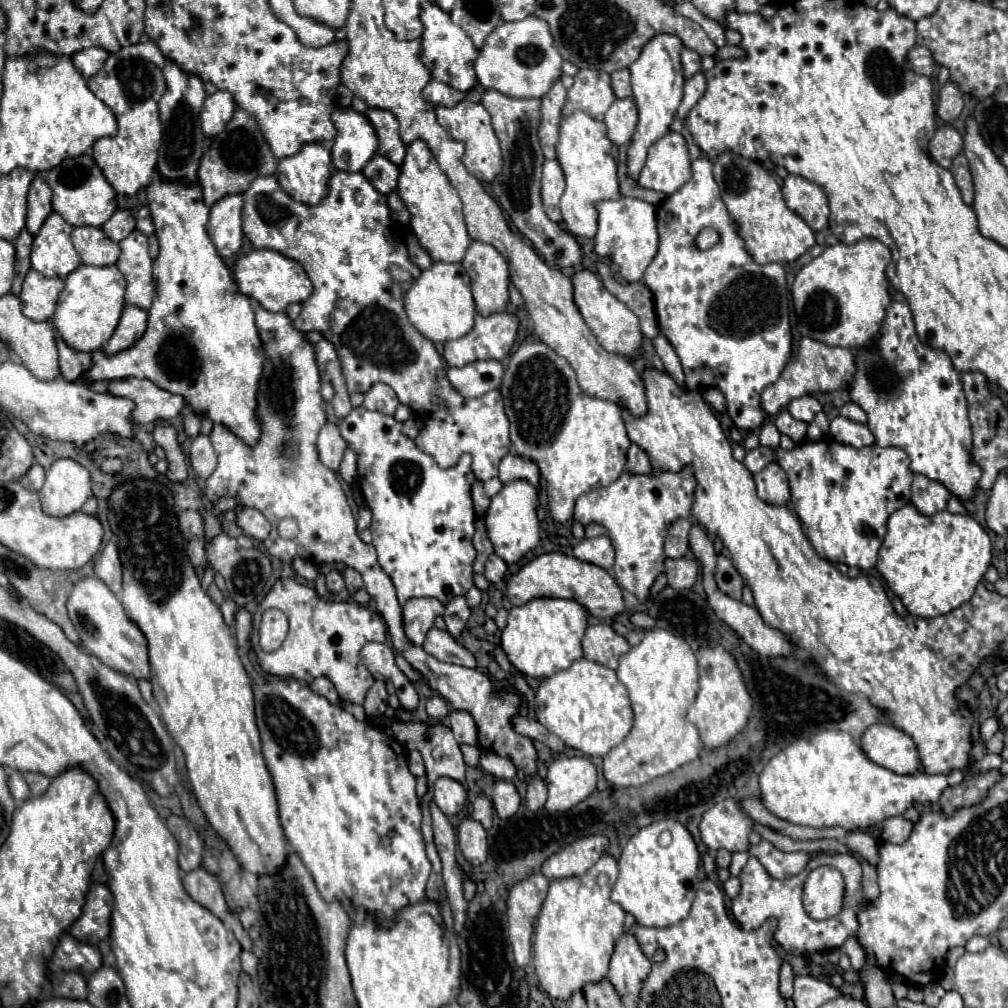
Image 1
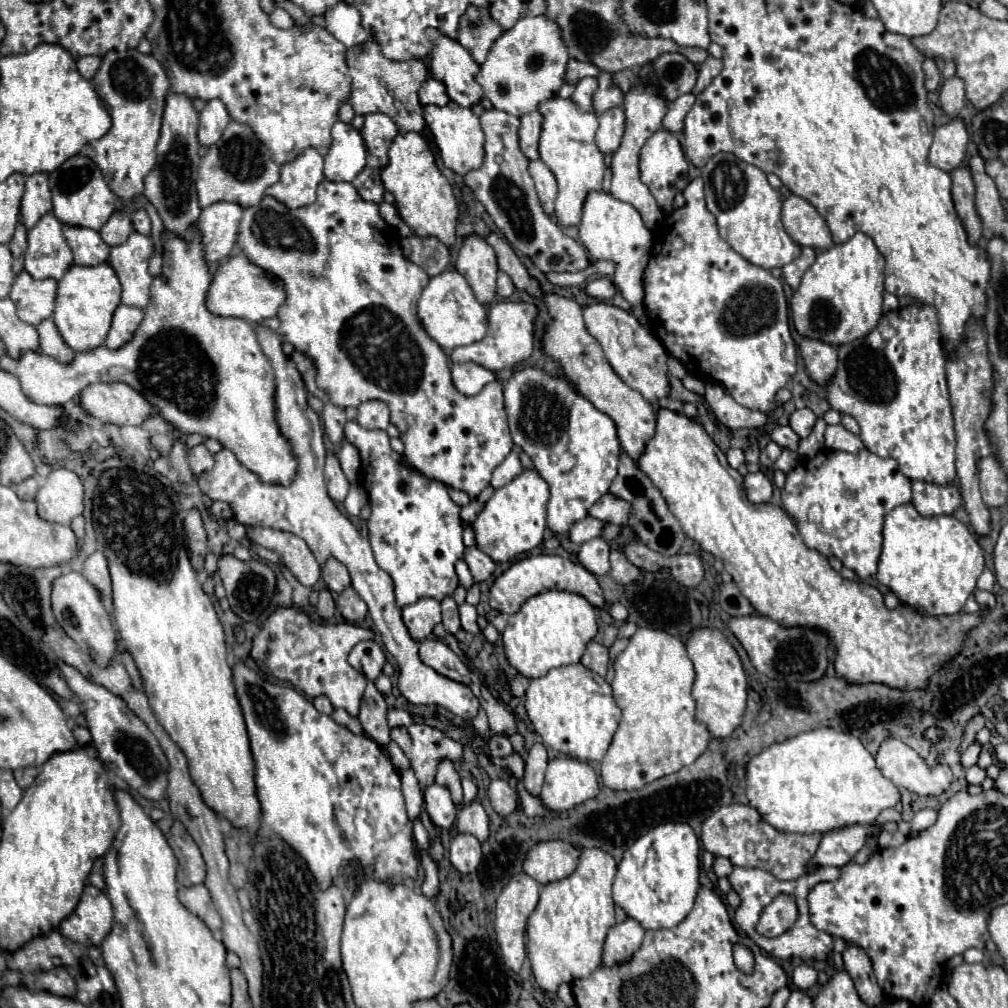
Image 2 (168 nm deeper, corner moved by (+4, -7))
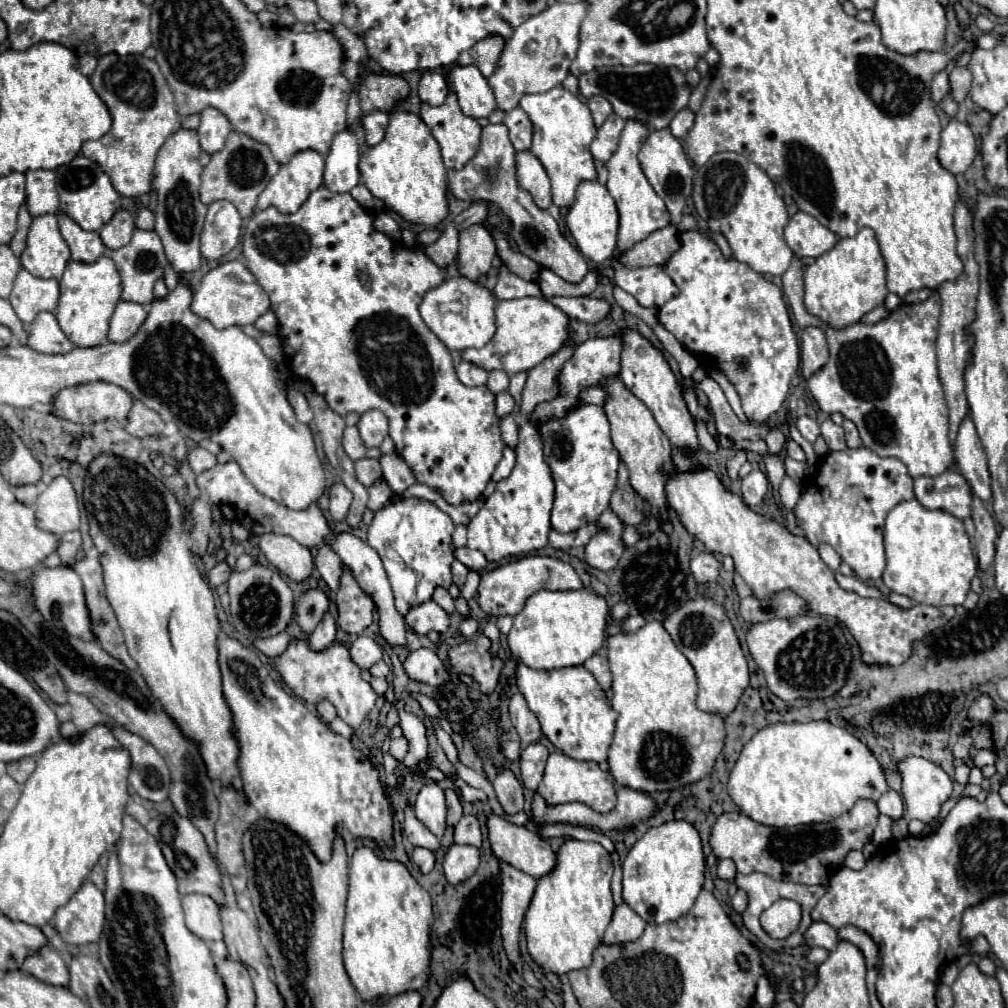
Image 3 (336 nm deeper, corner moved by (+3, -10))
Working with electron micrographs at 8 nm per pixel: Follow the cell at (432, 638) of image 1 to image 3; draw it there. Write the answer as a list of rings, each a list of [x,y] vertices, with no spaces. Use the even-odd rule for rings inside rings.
[[[419,648],[419,650],[411,652],[405,660],[405,672],[409,674],[409,678],[413,678],[417,682],[425,682],[425,684],[433,684],[433,686],[443,686],[443,684],[451,682],[451,674],[449,674],[447,666],[437,656],[437,652],[429,650],[429,648]]]

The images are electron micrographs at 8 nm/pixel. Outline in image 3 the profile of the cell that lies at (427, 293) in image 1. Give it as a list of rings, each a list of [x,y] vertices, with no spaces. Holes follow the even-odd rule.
[[[455,276],[443,280],[437,288],[431,288],[423,296],[419,312],[423,322],[449,350],[461,352],[465,348],[483,348],[491,340],[491,336],[495,334],[495,304],[497,300],[487,288],[463,276]]]

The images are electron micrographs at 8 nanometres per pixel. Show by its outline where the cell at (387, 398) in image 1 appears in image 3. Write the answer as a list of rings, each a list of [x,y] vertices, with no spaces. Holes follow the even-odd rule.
[[[369,410],[369,412],[361,414],[357,428],[359,428],[361,438],[367,448],[381,446],[383,438],[387,436],[387,416],[379,410]]]

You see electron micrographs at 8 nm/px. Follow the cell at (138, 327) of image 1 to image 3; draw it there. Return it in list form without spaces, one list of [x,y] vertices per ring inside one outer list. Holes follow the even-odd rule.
[[[121,300],[111,316],[109,342],[115,342],[115,344],[127,342],[139,330],[139,324],[143,324],[145,318],[147,318],[147,312],[141,304],[127,304]]]

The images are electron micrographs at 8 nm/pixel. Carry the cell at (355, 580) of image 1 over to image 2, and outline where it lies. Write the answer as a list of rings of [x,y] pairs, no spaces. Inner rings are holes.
[[[328,559],[322,565],[322,579],[328,585],[328,589],[334,593],[342,593],[342,589],[346,589],[350,585],[350,575],[348,575],[346,567],[336,559]]]

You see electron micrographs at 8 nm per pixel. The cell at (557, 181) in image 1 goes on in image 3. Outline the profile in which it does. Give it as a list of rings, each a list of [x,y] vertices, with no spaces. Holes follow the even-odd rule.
[[[529,150],[517,152],[517,180],[539,208],[547,210],[551,206],[551,180],[539,158]]]

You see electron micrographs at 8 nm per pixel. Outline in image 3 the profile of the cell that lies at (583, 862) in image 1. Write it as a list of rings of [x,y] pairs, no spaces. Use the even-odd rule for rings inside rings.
[[[493,814],[489,816],[487,828],[491,850],[503,862],[519,868],[521,872],[541,878],[557,866],[557,854],[551,850],[551,846],[525,826],[515,826]]]

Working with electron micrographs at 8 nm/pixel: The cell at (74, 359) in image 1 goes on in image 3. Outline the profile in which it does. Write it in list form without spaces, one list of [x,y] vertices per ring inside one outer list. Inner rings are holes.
[[[41,312],[29,326],[29,342],[27,346],[43,352],[43,354],[67,354],[75,346],[69,342],[69,338],[63,334],[63,330],[57,324],[57,318],[51,312]]]

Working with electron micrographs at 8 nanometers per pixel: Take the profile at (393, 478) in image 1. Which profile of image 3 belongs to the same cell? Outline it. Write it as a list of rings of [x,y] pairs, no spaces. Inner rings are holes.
[[[395,494],[381,510],[375,512],[367,530],[367,542],[383,560],[387,570],[395,606],[405,616],[411,608],[427,602],[437,586],[451,586],[451,562],[455,560],[453,520],[441,512],[433,502],[421,498],[401,498]]]

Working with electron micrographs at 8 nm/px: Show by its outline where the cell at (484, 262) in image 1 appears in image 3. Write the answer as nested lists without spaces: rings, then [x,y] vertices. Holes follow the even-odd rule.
[[[473,224],[459,234],[457,268],[461,276],[473,282],[477,282],[481,276],[487,276],[495,254],[497,254],[495,240],[485,226]]]

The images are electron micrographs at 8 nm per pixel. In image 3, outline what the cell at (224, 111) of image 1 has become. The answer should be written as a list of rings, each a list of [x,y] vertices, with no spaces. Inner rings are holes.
[[[205,108],[201,112],[201,124],[197,128],[197,134],[199,134],[201,148],[207,154],[219,152],[219,148],[223,148],[229,132],[231,132],[231,124],[223,112],[219,112],[217,108]]]

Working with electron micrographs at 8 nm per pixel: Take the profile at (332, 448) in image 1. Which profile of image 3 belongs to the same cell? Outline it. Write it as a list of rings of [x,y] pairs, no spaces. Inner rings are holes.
[[[335,482],[333,486],[329,486],[327,492],[329,492],[329,514],[331,514],[331,518],[337,522],[345,520],[347,508],[351,506],[351,500],[353,500],[351,492],[341,482]]]

